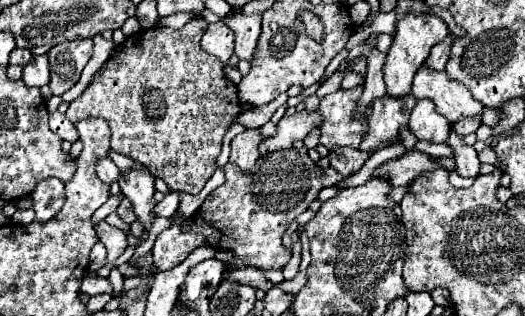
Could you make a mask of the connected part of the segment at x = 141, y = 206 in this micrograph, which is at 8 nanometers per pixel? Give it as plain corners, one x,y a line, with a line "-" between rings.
134,167
128,171
120,171
120,189
124,193
124,197
132,203
132,209
138,217
138,221
142,221
142,225
146,229
152,227
152,207
156,205
154,201
154,175
146,169
146,167

